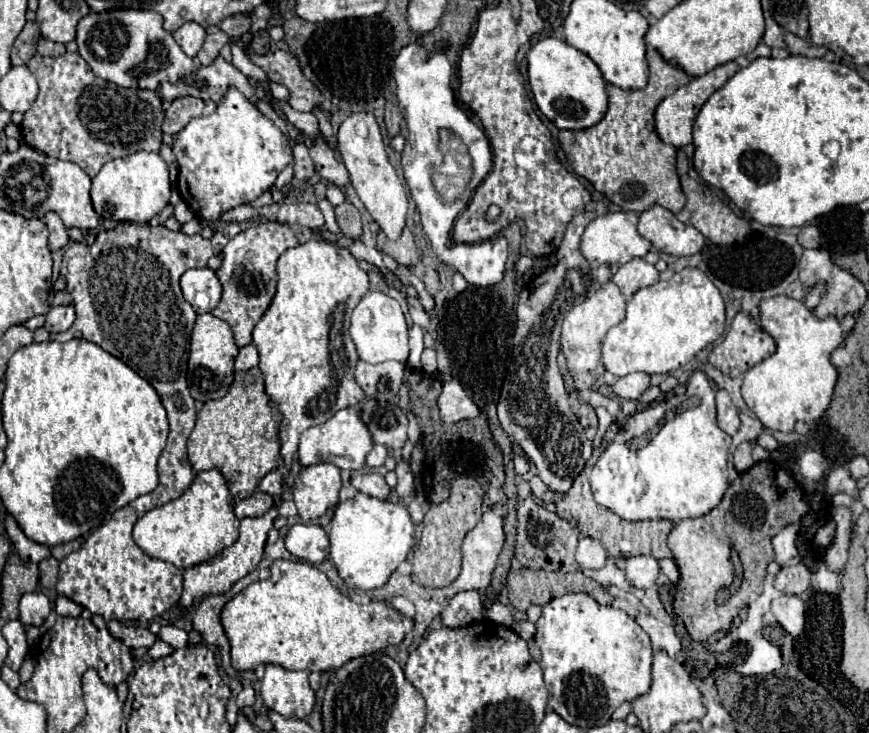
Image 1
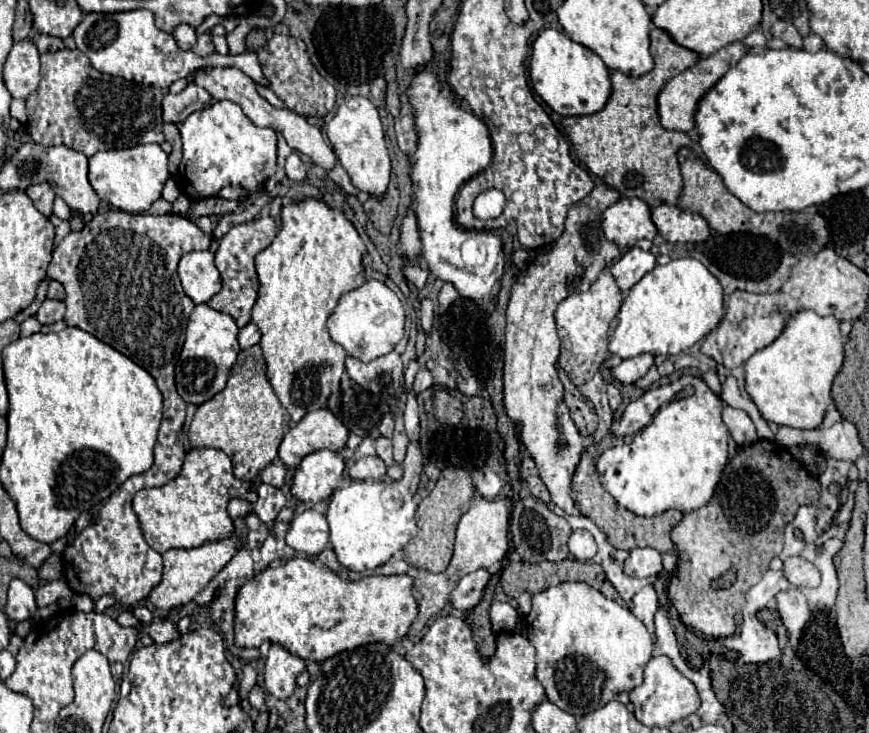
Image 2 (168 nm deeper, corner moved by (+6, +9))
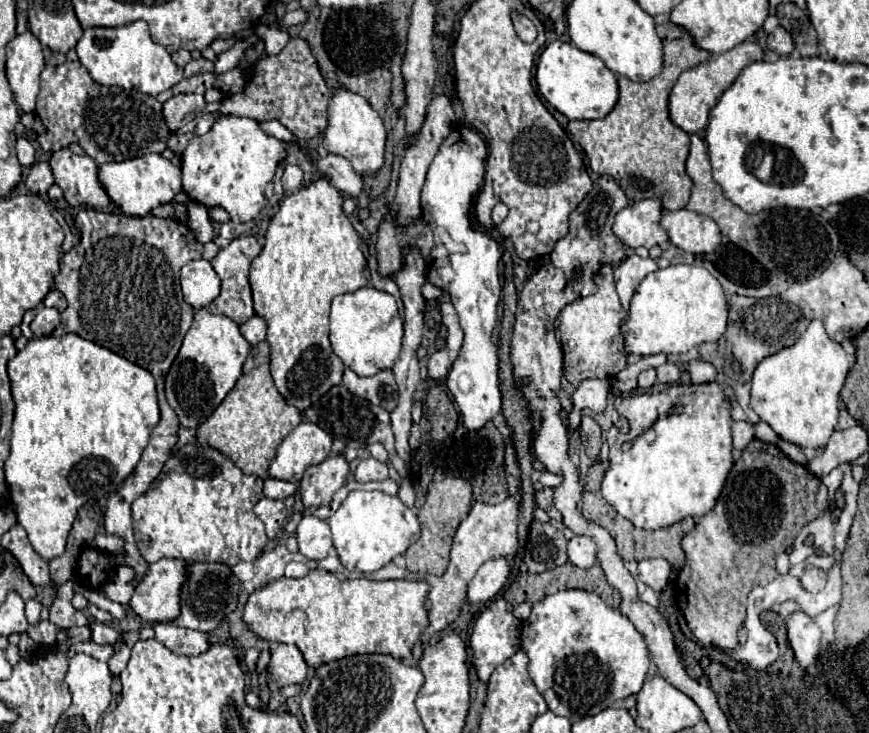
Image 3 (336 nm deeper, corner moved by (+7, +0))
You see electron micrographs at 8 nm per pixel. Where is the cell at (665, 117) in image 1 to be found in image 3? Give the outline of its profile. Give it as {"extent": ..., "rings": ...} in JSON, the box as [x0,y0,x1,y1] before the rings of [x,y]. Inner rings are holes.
{"extent":[669,42,763,134],"rings":[[[741,42],[741,44],[737,44],[729,52],[719,54],[719,56],[711,56],[707,62],[699,64],[697,68],[685,70],[679,76],[679,80],[673,86],[671,96],[669,96],[669,116],[671,116],[671,122],[675,126],[679,126],[681,130],[685,130],[687,134],[699,134],[707,126],[709,110],[717,104],[719,96],[729,88],[729,84],[733,84],[733,80],[739,76],[739,72],[747,64],[757,62],[761,58],[763,58],[763,50],[761,50],[759,44],[755,44],[755,42]]]}

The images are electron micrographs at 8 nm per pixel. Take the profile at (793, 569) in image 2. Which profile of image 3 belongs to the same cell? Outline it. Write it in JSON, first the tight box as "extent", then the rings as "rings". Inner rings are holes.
{"extent":[799,568,827,594],"rings":[[[805,568],[803,574],[799,576],[801,588],[811,594],[821,592],[825,588],[825,580],[827,580],[827,574],[825,574],[825,570],[819,570],[819,568]]]}

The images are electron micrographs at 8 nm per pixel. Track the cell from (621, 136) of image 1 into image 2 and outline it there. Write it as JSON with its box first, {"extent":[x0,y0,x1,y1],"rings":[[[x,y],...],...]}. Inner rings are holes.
{"extent":[562,27,700,207],"rings":[[[654,27],[650,33],[650,41],[652,41],[652,55],[654,55],[654,69],[642,77],[630,77],[626,73],[612,73],[612,95],[606,103],[606,107],[598,113],[592,115],[584,115],[584,117],[564,117],[562,119],[562,127],[566,131],[566,135],[570,137],[578,159],[588,167],[590,173],[598,175],[604,183],[608,183],[610,187],[620,189],[620,193],[624,197],[640,197],[644,199],[650,207],[656,207],[660,203],[668,203],[668,205],[676,205],[680,193],[682,193],[682,175],[680,175],[680,165],[678,165],[678,149],[690,143],[688,133],[680,133],[680,131],[668,131],[660,125],[660,117],[658,117],[658,93],[660,89],[666,85],[666,81],[670,81],[670,77],[682,73],[684,69],[692,67],[700,55],[674,43],[674,39]]]}

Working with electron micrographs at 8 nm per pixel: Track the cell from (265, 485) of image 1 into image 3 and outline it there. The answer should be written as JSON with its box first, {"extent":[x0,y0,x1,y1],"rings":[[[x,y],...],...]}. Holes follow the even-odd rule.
{"extent":[263,478,297,500],"rings":[[[267,478],[265,486],[263,486],[263,494],[267,498],[279,498],[285,500],[287,496],[295,494],[297,484],[295,482],[285,482],[285,480],[277,480],[277,478]]]}

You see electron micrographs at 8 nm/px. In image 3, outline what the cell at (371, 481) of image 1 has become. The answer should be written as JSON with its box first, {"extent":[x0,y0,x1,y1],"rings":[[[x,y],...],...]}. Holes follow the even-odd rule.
{"extent":[355,458,387,482],"rings":[[[365,458],[359,462],[355,468],[355,480],[357,482],[377,482],[377,480],[387,480],[387,464],[375,460],[375,458]]]}

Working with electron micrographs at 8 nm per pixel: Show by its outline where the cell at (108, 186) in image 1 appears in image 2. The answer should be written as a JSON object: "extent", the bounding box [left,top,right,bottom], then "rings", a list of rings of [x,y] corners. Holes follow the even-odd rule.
{"extent":[88,145,170,213],"rings":[[[136,145],[130,149],[100,151],[90,157],[88,177],[94,191],[110,205],[128,213],[144,213],[156,199],[160,199],[162,187],[170,177],[168,155],[160,145]]]}

